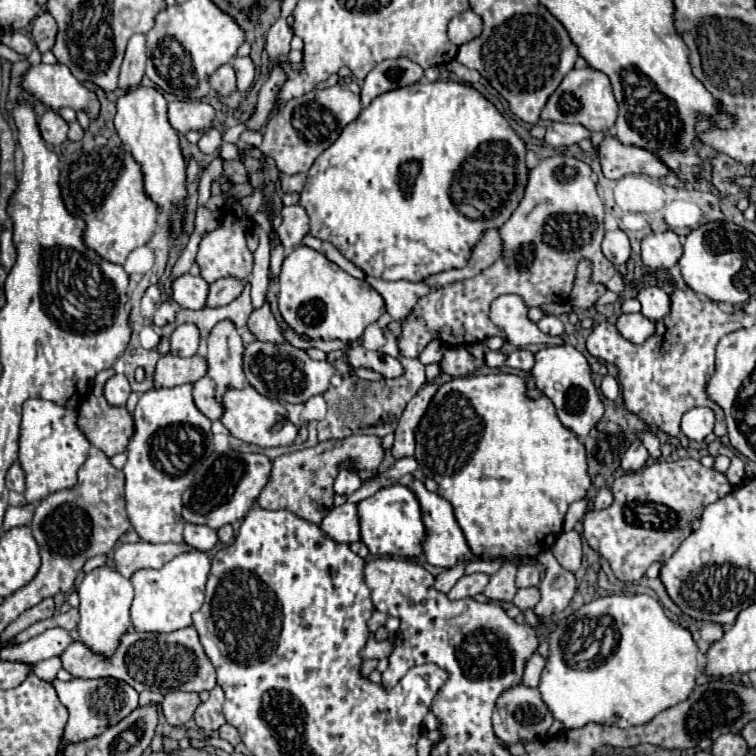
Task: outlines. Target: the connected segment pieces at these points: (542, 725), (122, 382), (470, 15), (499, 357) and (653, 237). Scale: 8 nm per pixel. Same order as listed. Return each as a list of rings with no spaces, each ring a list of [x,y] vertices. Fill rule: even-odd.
[[[517,684],[517,686],[505,690],[497,698],[497,704],[495,704],[495,710],[493,710],[493,730],[495,730],[495,736],[499,740],[507,742],[507,744],[515,744],[515,742],[525,744],[525,742],[539,740],[547,734],[551,724],[553,724],[553,716],[547,710],[547,706],[543,704],[541,694],[539,694],[537,688]]]
[[[115,374],[113,378],[107,380],[105,398],[107,398],[109,406],[125,406],[129,394],[131,394],[131,388],[129,388],[129,382],[123,374]]]
[[[467,10],[449,22],[449,40],[453,44],[461,46],[461,44],[477,38],[481,34],[481,28],[483,28],[481,16],[477,16],[473,10]]]
[[[487,350],[485,352],[485,364],[489,366],[489,368],[501,368],[501,366],[505,366],[505,354],[501,354],[501,352],[491,352],[491,350]]]
[[[673,230],[651,232],[641,240],[641,260],[647,268],[671,268],[683,254],[679,236]]]

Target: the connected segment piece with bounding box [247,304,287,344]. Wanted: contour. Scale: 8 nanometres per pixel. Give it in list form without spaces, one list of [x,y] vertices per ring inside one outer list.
[[[263,304],[261,308],[253,310],[247,326],[255,334],[257,340],[265,340],[265,342],[273,342],[273,344],[285,344],[287,342],[279,330],[271,310],[269,310],[269,304]]]

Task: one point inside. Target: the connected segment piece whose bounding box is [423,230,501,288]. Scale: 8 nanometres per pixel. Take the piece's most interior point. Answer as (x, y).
(488, 249)

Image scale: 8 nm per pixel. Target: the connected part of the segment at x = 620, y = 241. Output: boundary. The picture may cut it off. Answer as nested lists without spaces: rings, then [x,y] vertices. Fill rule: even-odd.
[[[611,230],[611,232],[605,232],[605,238],[603,238],[603,254],[615,264],[625,264],[629,260],[629,254],[631,254],[631,246],[629,246],[629,238],[623,230]]]

